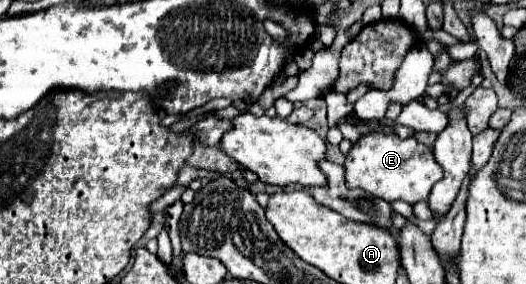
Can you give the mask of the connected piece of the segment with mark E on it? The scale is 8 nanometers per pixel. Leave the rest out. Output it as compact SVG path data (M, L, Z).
M382 130L368 132L352 144L352 150L346 154L344 172L348 188L362 188L386 202L404 200L410 204L428 200L432 186L444 176L440 164L434 160L434 154L428 146L420 144L412 136L402 140L396 134Z

